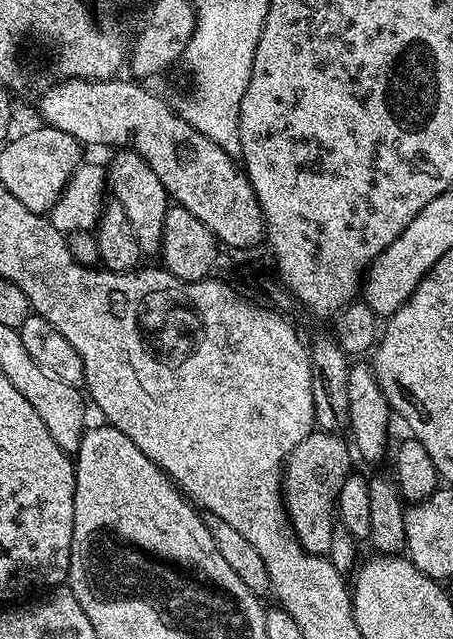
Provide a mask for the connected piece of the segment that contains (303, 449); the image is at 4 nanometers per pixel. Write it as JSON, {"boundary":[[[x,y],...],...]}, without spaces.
{"boundary":[[[321,431],[309,433],[304,439],[304,443],[296,443],[294,450],[286,456],[286,463],[282,471],[282,492],[286,502],[286,515],[290,518],[290,527],[305,549],[319,555],[329,554],[332,547],[332,531],[336,524],[338,496],[346,480],[352,476],[352,469],[350,469],[352,449],[345,440],[342,442],[340,438],[338,433]]]}

